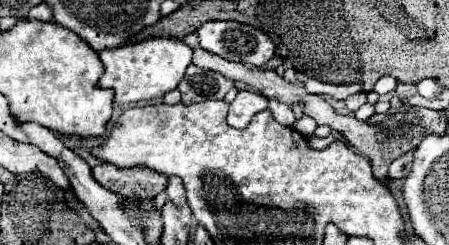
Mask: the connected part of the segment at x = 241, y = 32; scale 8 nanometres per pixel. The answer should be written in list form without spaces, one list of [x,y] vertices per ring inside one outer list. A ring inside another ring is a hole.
[[[210,20],[204,22],[196,34],[204,50],[230,62],[244,62],[260,68],[274,56],[274,42],[248,24]]]

